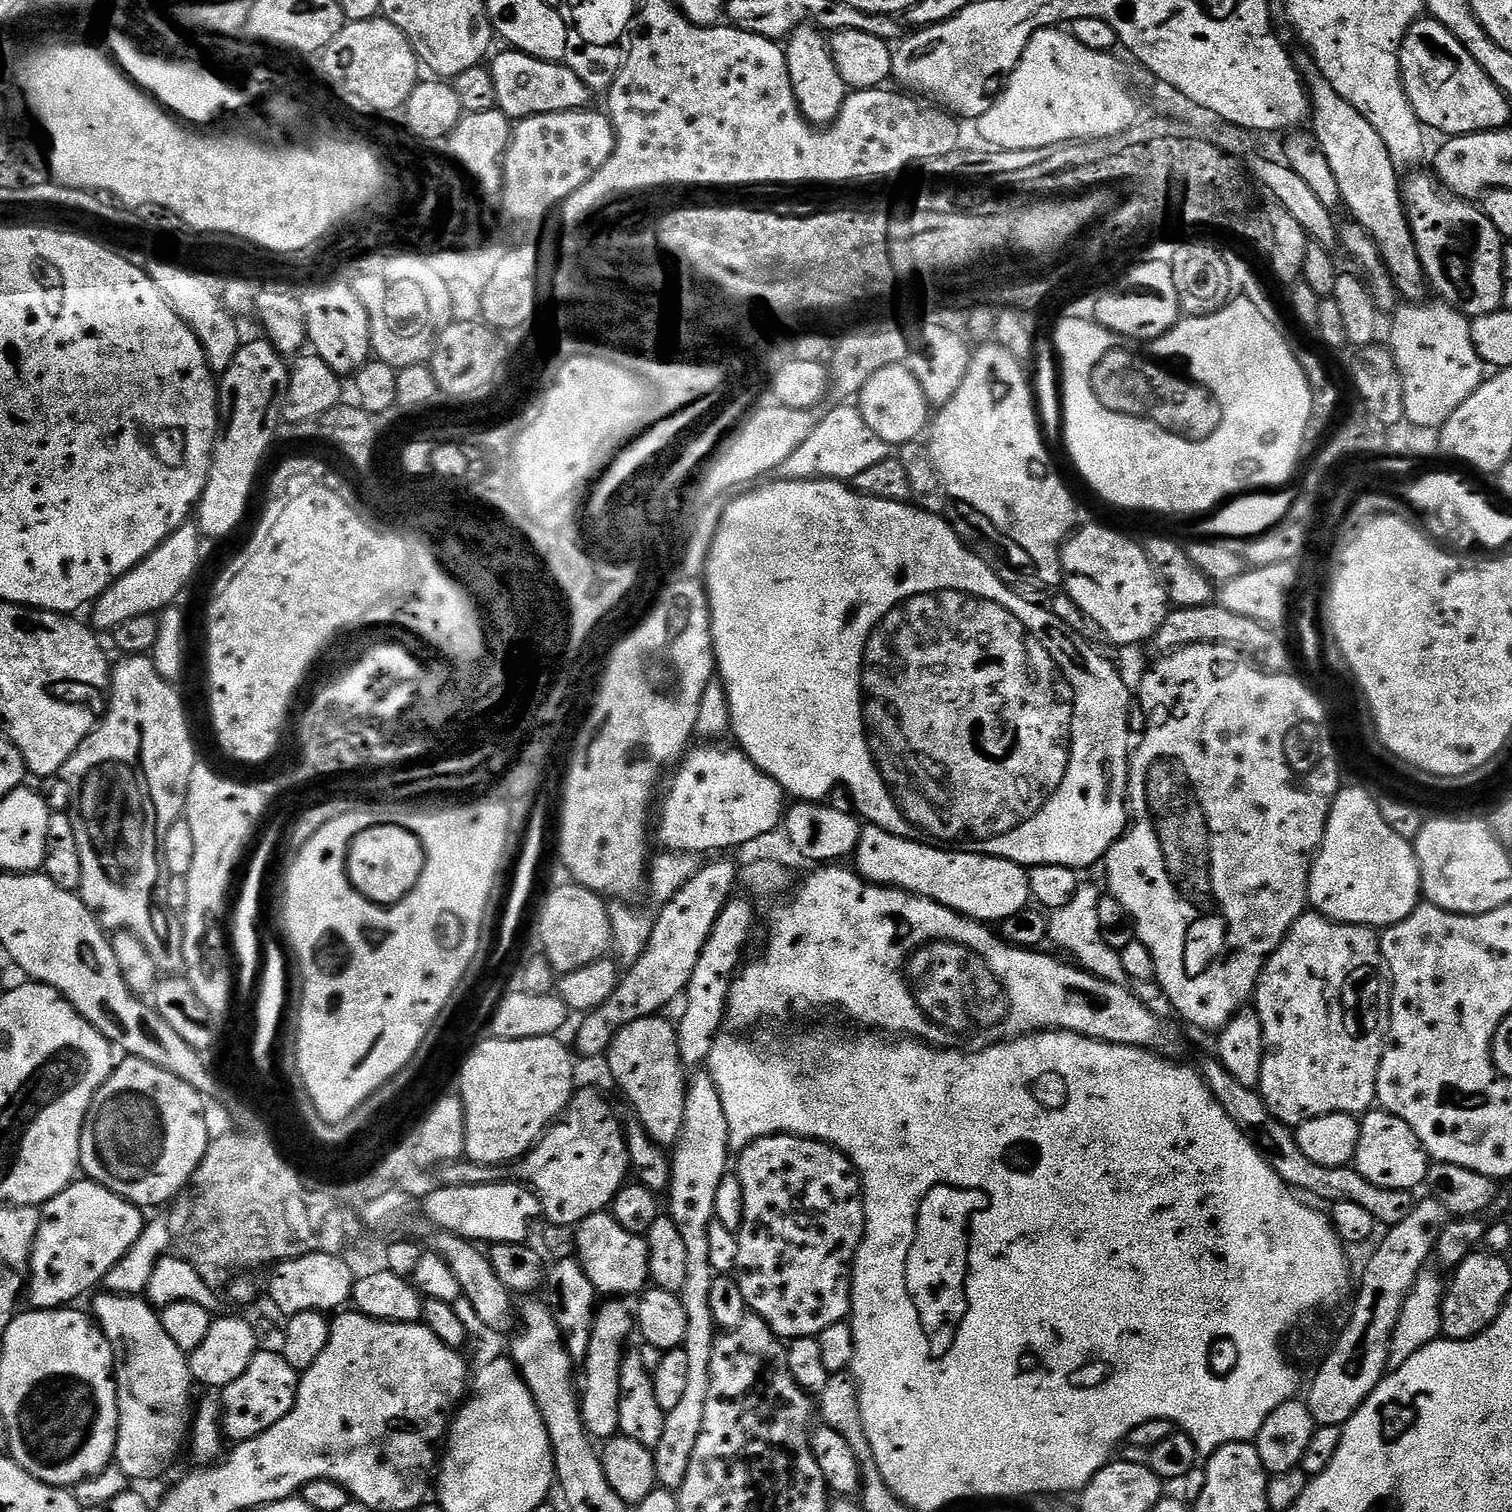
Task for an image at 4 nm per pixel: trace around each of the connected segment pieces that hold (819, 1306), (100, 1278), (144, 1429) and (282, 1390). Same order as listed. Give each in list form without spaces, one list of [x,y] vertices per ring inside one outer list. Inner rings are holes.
[[[763,1136],[752,1144],[741,1149],[736,1175],[742,1184],[743,1194],[743,1225],[737,1236],[739,1238],[739,1262],[737,1264],[737,1280],[740,1283],[743,1297],[749,1309],[767,1322],[772,1333],[785,1342],[791,1342],[810,1336],[819,1337],[826,1326],[847,1321],[852,1310],[852,1261],[864,1237],[864,1189],[860,1186],[860,1173],[850,1162],[848,1156],[843,1156],[837,1148],[822,1140],[809,1140],[806,1136]]]
[[[87,1178],[69,1184],[62,1194],[48,1201],[42,1208],[42,1219],[32,1246],[32,1256],[26,1265],[26,1300],[33,1309],[62,1308],[76,1302],[92,1287],[103,1285],[106,1274],[138,1242],[146,1223],[146,1216],[137,1205],[114,1194],[106,1186],[95,1184]]]
[[[100,1294],[92,1308],[94,1319],[110,1342],[112,1357],[116,1359],[114,1375],[120,1425],[115,1467],[121,1468],[129,1481],[152,1480],[175,1462],[180,1447],[183,1444],[185,1447],[190,1436],[194,1381],[188,1356],[162,1330],[160,1313],[147,1299]],[[175,1404],[176,1412],[172,1412]]]
[[[257,1351],[250,1366],[246,1366],[246,1374],[222,1390],[222,1427],[225,1437],[229,1441],[239,1442],[270,1430],[270,1426],[290,1414],[299,1385],[300,1376],[292,1369],[290,1362],[286,1362],[283,1354],[279,1351]]]

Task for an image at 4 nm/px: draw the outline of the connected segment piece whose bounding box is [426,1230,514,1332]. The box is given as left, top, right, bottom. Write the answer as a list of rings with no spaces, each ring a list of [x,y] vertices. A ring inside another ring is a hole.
[[[432,1230],[428,1236],[426,1248],[427,1251],[442,1257],[446,1266],[454,1270],[454,1278],[458,1278],[463,1299],[469,1300],[474,1310],[478,1310],[478,1318],[482,1318],[485,1329],[493,1328],[496,1332],[504,1332],[511,1326],[513,1293],[509,1292],[506,1286],[502,1286],[498,1274],[494,1274],[494,1266],[488,1261],[487,1251],[483,1247],[477,1246],[471,1240],[463,1240],[453,1232]]]

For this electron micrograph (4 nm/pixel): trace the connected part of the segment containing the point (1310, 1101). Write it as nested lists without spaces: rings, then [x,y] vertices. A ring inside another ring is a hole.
[[[1308,910],[1290,926],[1290,930],[1284,936],[1284,941],[1272,951],[1271,956],[1264,964],[1254,993],[1254,1007],[1256,1013],[1260,1015],[1264,1031],[1264,1061],[1260,1071],[1258,1091],[1260,1097],[1264,1099],[1264,1107],[1274,1118],[1278,1118],[1289,1126],[1295,1126],[1310,1118],[1322,1118],[1326,1114],[1335,1112],[1363,1114],[1377,1103],[1376,1079],[1380,1069],[1380,1059],[1384,1053],[1384,1042],[1388,1034],[1388,1017],[1392,999],[1390,980],[1384,967],[1384,957],[1380,954],[1380,936],[1373,929],[1365,928],[1362,924],[1337,924],[1336,921],[1320,915],[1315,910]]]

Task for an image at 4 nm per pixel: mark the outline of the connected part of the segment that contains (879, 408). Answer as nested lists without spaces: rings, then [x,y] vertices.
[[[904,364],[886,366],[862,386],[858,393],[858,407],[862,418],[889,446],[908,444],[912,440],[920,440],[930,424],[930,405],[918,378],[914,378],[911,367]]]

